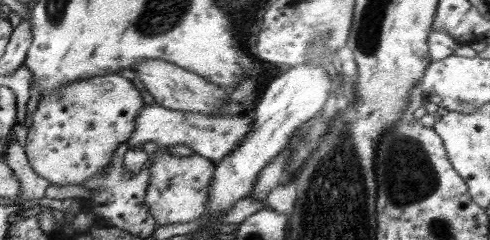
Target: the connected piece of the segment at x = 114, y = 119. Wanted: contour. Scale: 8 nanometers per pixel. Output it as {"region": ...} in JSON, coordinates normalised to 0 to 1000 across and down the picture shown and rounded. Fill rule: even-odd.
{"region":[[[241,304],[153,333],[116,367],[112,383],[86,392],[78,454],[65,483],[67,508],[57,546],[53,608],[49,608],[57,675],[69,717],[92,742],[102,767],[118,775],[169,767],[182,742],[206,725],[208,704],[224,683],[237,617],[265,579],[294,438],[290,396],[273,363],[269,338]]]}

